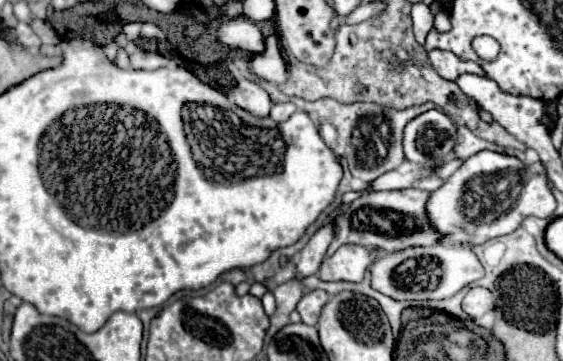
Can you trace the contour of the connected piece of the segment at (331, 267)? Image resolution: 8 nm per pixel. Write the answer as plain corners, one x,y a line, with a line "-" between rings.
342,245
332,257
326,257
320,265
318,277
322,281
362,281
368,265
374,257
382,255
380,249
364,249
360,245

